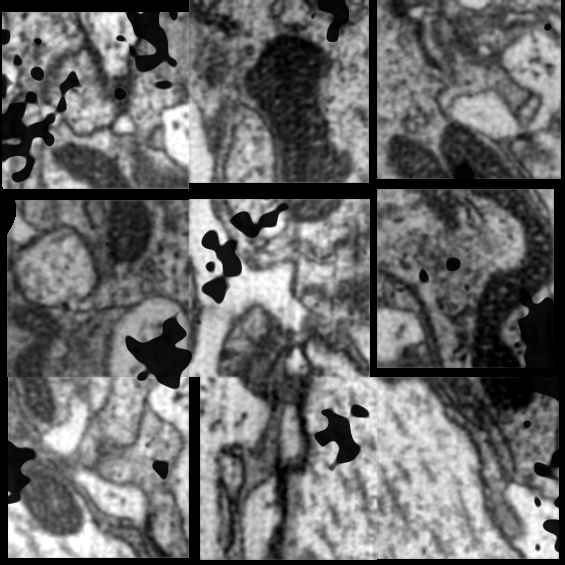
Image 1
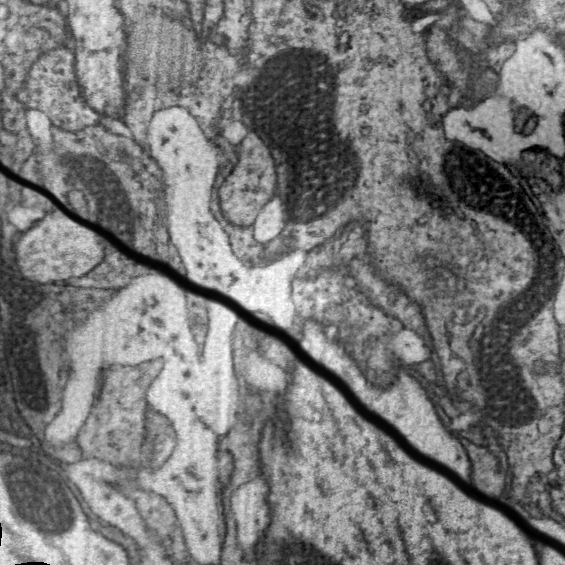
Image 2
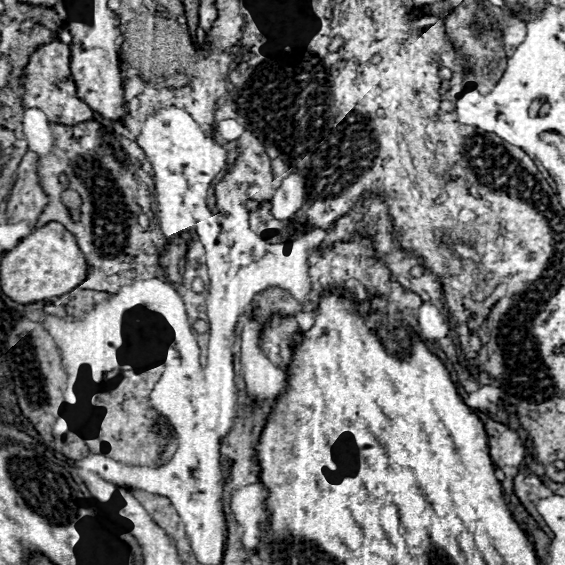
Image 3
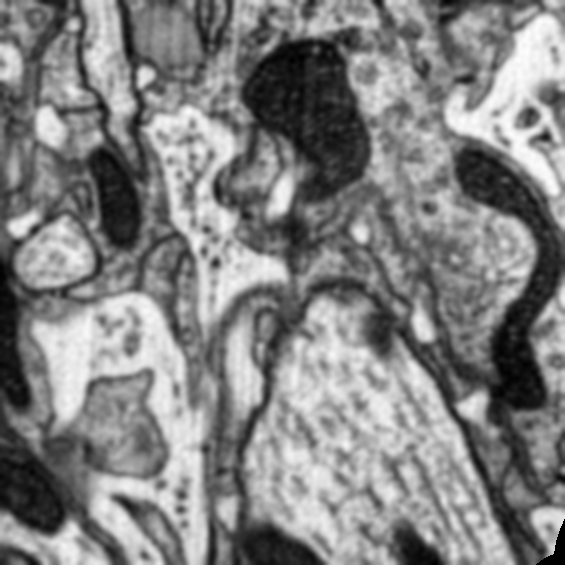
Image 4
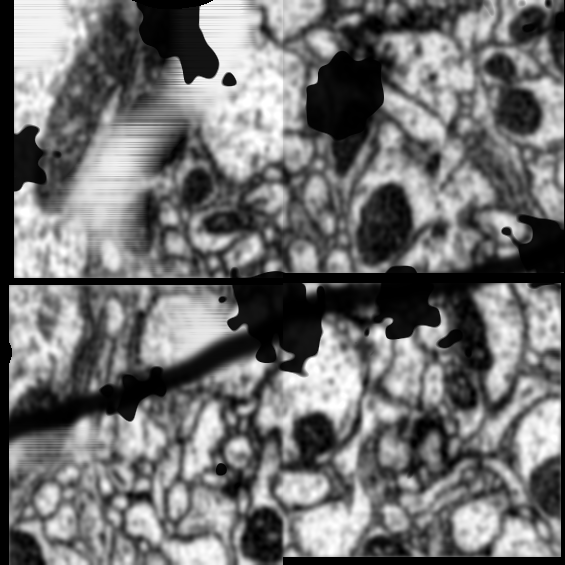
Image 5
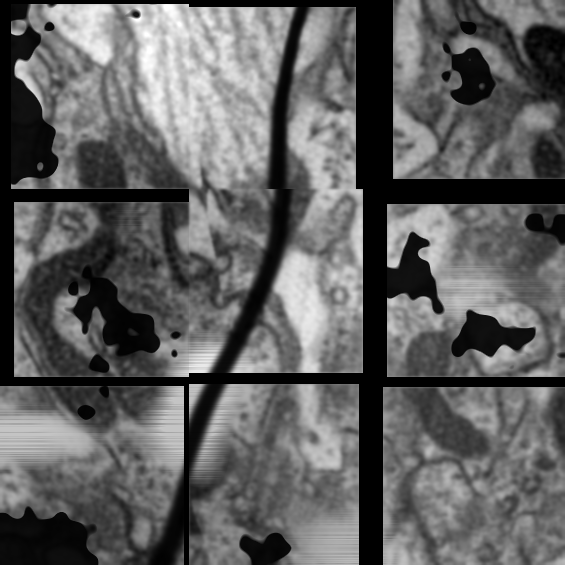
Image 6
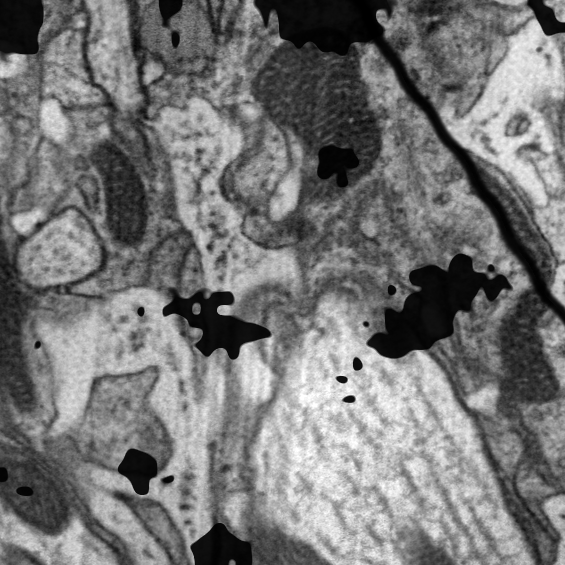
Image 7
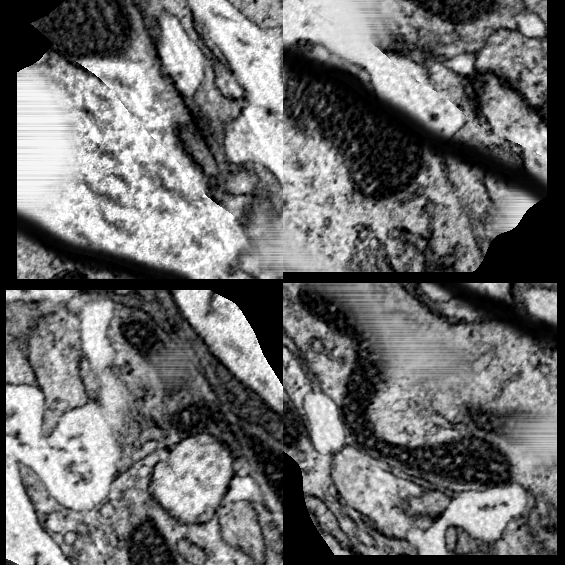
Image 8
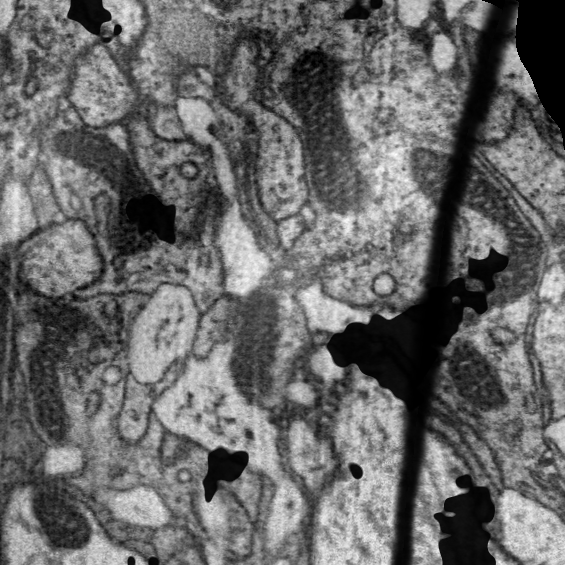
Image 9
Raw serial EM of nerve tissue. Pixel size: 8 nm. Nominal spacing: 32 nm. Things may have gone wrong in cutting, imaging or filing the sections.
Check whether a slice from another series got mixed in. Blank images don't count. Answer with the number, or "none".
5

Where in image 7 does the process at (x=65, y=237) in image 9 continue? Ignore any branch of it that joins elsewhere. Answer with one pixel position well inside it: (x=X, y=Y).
(x=64, y=251)

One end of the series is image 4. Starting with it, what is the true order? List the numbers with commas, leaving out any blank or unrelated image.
4, 7, 3, 2, 8, 1, 6, 9

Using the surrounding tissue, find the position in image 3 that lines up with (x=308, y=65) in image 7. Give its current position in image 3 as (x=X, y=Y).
(x=285, y=83)

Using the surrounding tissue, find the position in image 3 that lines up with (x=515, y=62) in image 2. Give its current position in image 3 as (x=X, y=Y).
(x=529, y=48)

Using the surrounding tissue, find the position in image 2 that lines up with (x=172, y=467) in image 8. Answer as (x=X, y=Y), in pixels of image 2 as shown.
(x=70, y=266)

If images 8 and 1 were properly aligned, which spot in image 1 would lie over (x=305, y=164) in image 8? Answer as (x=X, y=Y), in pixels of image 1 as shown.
(x=357, y=111)

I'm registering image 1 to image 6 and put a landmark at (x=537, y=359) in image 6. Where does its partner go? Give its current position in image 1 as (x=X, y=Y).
(x=22, y=251)

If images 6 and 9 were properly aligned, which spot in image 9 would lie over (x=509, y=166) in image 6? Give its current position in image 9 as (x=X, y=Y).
(x=85, y=403)

